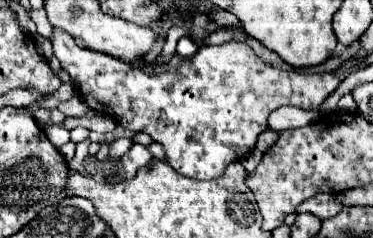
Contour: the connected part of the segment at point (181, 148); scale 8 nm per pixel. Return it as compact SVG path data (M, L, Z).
M54 29L52 45L54 55L62 63L62 69L70 73L80 97L90 105L92 111L112 115L124 129L146 131L152 141L164 147L166 163L180 175L194 179L216 179L232 161L238 161L248 151L252 151L258 135L268 129L266 119L274 109L282 105L294 105L300 109L316 111L322 101L342 83L336 73L302 75L296 71L288 73L274 69L262 63L246 43L238 41L228 41L216 47L200 47L192 57L180 57L176 53L166 63L148 65L148 73L138 65L128 65L126 61L108 57L106 53L92 53L92 49L82 49L72 41L68 33L60 29Z

